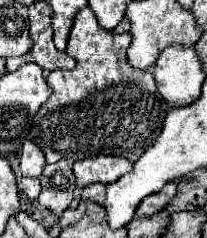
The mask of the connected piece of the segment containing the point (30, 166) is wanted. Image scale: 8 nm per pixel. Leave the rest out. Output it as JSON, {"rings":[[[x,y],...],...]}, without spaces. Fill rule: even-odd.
{"rings":[[[26,140],[24,146],[22,146],[22,156],[20,156],[20,172],[22,176],[30,176],[30,178],[38,178],[42,174],[42,168],[44,168],[44,154],[42,150]]]}

